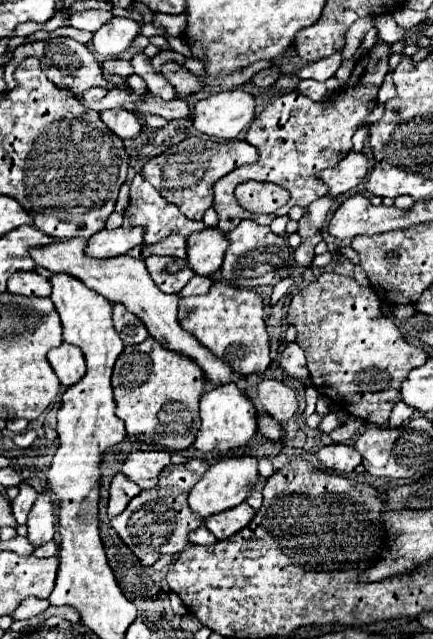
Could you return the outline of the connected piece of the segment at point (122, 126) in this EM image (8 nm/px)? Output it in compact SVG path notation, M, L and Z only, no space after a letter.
M102 111L100 113L102 121L120 137L120 139L128 139L128 137L136 137L140 131L142 131L142 125L140 121L136 119L136 115L132 115L130 111Z

